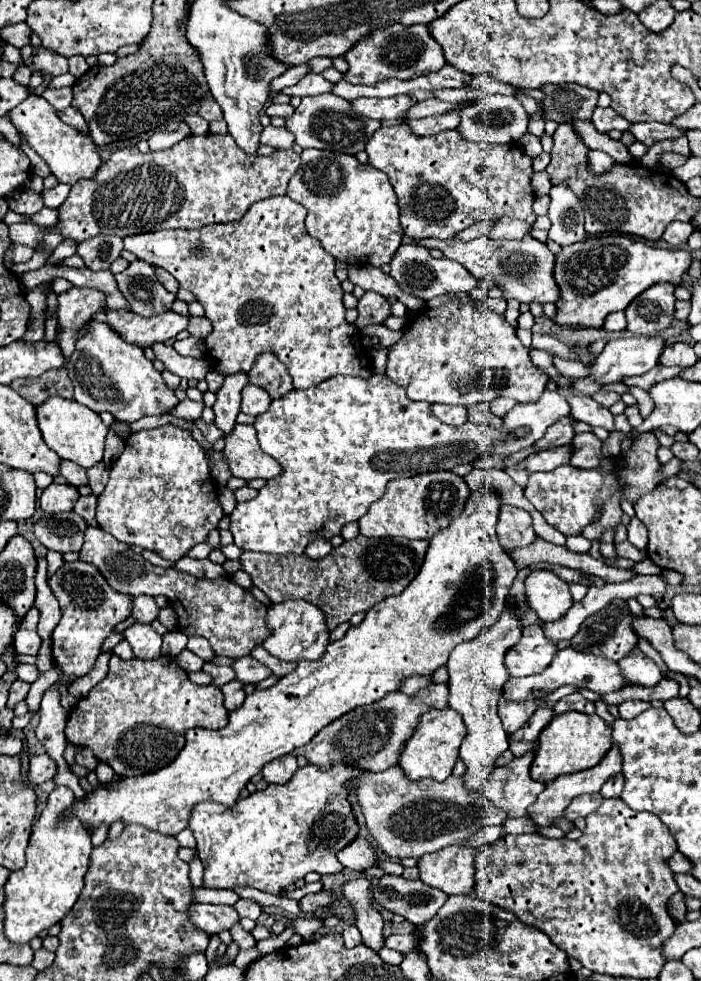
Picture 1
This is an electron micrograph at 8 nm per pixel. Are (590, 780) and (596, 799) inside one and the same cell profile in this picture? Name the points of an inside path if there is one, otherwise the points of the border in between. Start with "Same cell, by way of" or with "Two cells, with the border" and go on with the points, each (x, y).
Two cells, with the border (565, 817), (566, 808), (570, 805), (570, 802), (572, 802), (574, 798), (577, 798), (578, 796), (587, 793), (600, 793)

